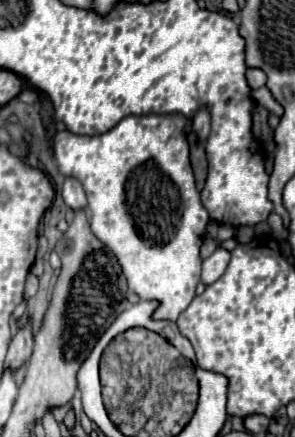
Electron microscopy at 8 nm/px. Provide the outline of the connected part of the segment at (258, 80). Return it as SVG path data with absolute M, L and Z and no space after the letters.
M248 69L246 75L248 75L248 85L250 85L252 89L260 89L260 87L264 87L264 83L266 83L266 75L264 75L264 71L260 71L260 69Z

